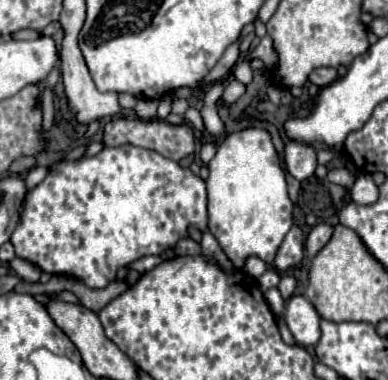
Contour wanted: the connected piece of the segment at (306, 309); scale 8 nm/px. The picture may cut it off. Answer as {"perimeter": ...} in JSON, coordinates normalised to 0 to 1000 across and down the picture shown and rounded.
{"perimeter":[[[758,776],[742,792],[732,839],[768,908],[778,908],[778,913],[814,908],[814,897],[825,892],[825,834],[820,834],[814,813],[778,776]]]}

